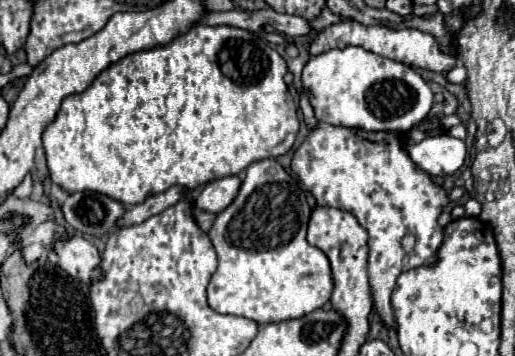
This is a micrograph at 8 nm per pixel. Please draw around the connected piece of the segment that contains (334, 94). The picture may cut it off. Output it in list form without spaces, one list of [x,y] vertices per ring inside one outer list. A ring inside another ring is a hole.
[[[359,46],[335,48],[313,56],[303,68],[301,82],[317,120],[331,126],[407,134],[427,118],[433,106],[431,88],[411,66],[383,58]]]

